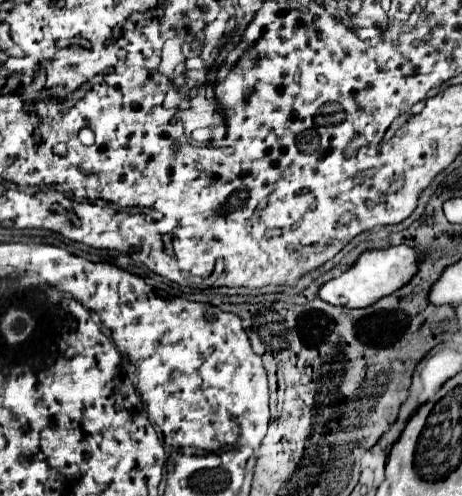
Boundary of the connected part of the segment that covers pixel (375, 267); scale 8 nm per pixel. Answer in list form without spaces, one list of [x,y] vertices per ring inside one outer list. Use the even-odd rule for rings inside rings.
[[[407,245],[365,251],[349,271],[345,271],[341,277],[335,277],[329,283],[325,283],[319,291],[319,297],[331,305],[341,305],[341,307],[349,307],[349,309],[369,307],[373,303],[377,303],[379,299],[395,293],[403,285],[407,285],[409,279],[415,277],[421,259],[423,259],[423,253],[415,251],[413,247],[407,247]]]

